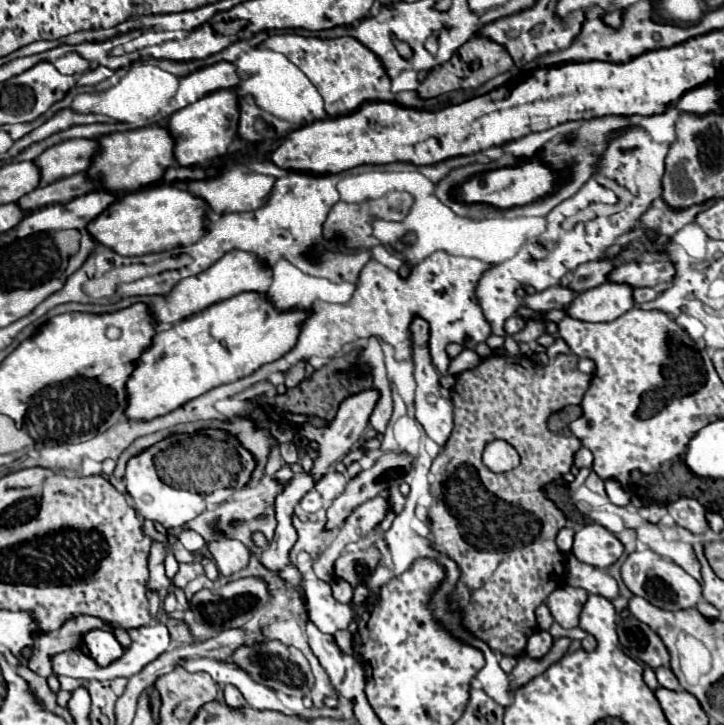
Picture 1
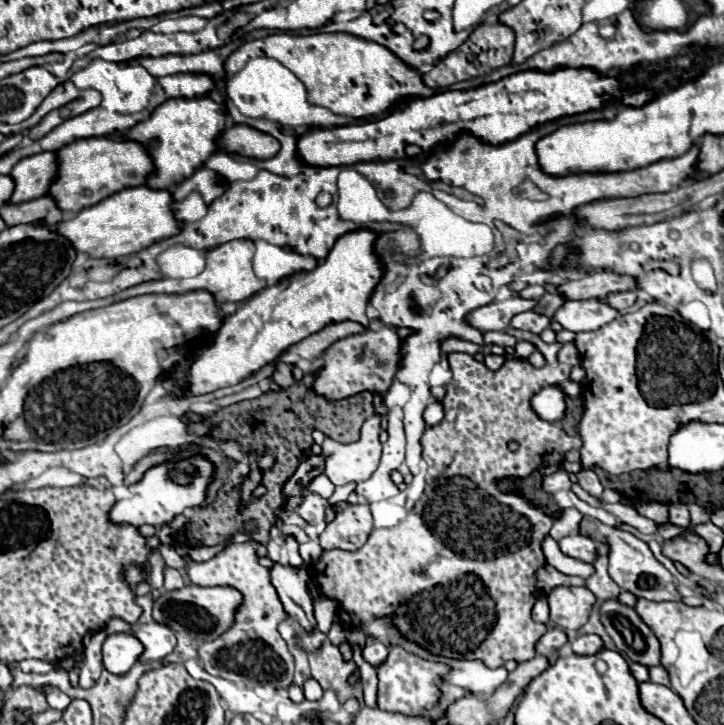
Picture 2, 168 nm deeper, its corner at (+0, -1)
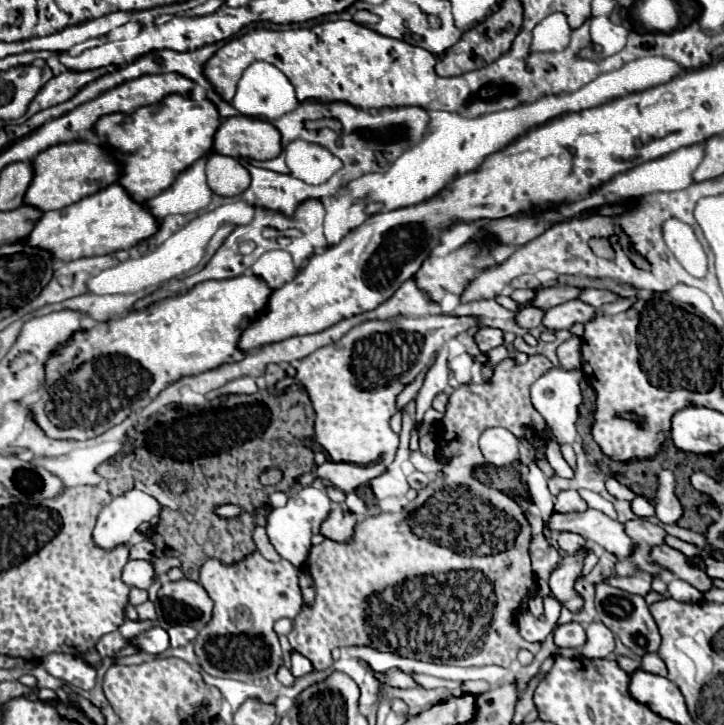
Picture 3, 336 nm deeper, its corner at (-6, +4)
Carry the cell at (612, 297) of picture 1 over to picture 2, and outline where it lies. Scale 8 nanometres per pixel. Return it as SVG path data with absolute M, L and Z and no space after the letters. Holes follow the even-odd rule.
M588 298L588 300L566 300L562 308L558 308L558 312L552 316L552 320L562 324L570 332L590 332L612 322L618 314L620 312L610 304L598 298Z

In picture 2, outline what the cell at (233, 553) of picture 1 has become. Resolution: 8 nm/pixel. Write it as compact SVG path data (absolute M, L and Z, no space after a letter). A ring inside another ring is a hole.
M250 540L246 544L228 544L220 554L206 562L190 562L188 576L196 586L232 586L244 596L234 628L218 636L218 640L200 644L198 658L202 668L212 676L242 682L250 688L266 684L274 688L290 688L294 682L294 656L276 630L276 626L286 618L286 612L270 582L268 568L260 566L256 560L256 542Z

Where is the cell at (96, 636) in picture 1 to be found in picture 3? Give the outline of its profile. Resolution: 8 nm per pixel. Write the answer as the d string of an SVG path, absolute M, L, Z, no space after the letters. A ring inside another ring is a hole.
M152 627L152 629L148 629L146 633L142 633L142 635L138 635L136 639L132 639L132 643L134 643L136 647L140 647L142 651L146 651L146 653L158 655L158 653L162 653L162 651L166 651L166 649L170 647L170 637L168 637L166 629L162 629L162 627Z

